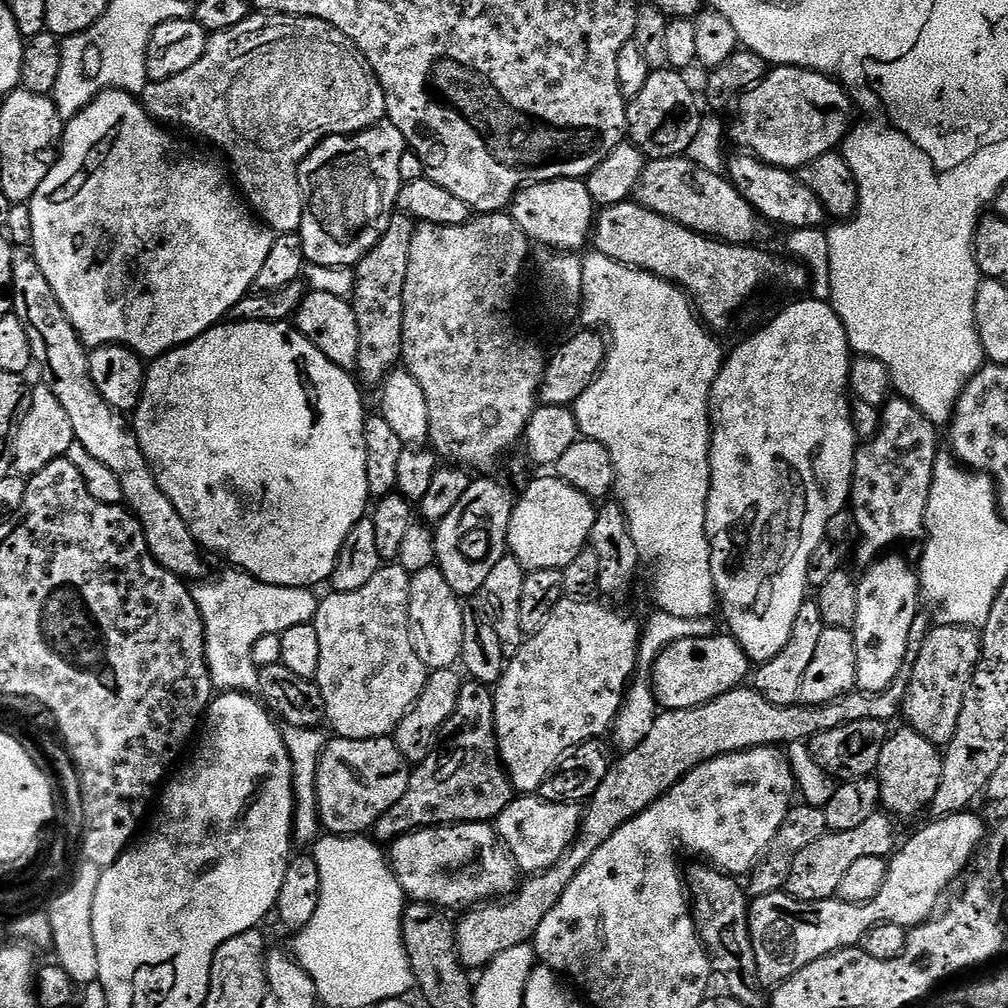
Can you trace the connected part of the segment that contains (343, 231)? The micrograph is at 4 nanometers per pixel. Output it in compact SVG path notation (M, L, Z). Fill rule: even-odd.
M381 122L372 128L366 128L363 132L357 132L351 136L328 136L314 150L310 150L310 154L300 164L300 172L298 174L298 182L300 183L300 193L304 199L304 209L302 210L302 222L300 223L300 231L298 233L302 241L302 250L304 251L304 259L309 265L318 267L332 268L351 268L355 269L357 263L365 254L371 250L374 245L380 241L382 234L386 230L386 226L390 226L392 217L397 211L396 199L400 193L401 178L400 167L402 166L402 158L406 151L404 143L404 135L402 130L398 130L398 126Z

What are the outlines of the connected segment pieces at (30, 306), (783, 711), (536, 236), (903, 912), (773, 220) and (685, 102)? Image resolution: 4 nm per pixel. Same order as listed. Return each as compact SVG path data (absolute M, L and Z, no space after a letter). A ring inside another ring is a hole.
M16 254L12 257L12 312L18 318L18 322L22 322L22 326L26 328L26 338L30 340L33 365L37 369L40 367L39 379L50 390L54 390L54 398L58 398L58 402L62 402L66 415L70 417L70 426L74 426L76 443L86 446L86 450L90 450L90 454L94 454L94 458L98 458L98 462L106 462L106 467L117 476L118 483L122 486L124 504L127 505L132 515L142 526L142 530L146 534L146 546L150 546L152 557L167 572L173 572L181 580L185 582L199 581L205 575L204 560L200 557L202 555L200 545L192 537L192 532L186 526L184 519L178 514L178 510L174 510L170 498L166 498L166 494L162 494L162 490L138 446L138 438L135 431L130 427L129 421L127 424L124 421L127 419L115 408L111 408L96 393L96 388L92 385L92 379L88 376L88 352L85 345L80 343L80 335L73 330L72 323L68 321L66 314L60 308L59 302L54 298L50 286L44 280L44 275L40 273L40 267L28 254L24 254L24 256Z
M752 686L732 688L726 694L693 708L670 708L661 711L650 729L650 734L642 739L636 749L625 751L620 756L621 760L619 757L613 763L606 778L602 778L602 786L594 790L592 799L587 801L582 812L580 833L577 834L572 847L564 853L564 857L554 866L550 866L550 870L529 875L525 879L528 881L525 884L523 881L503 902L485 902L461 915L464 917L456 924L456 952L460 955L461 964L469 970L483 970L488 967L491 960L498 958L498 954L506 954L506 950L514 950L514 946L535 941L538 926L542 926L542 918L546 918L546 914L550 914L550 910L558 906L558 898L566 894L566 886L570 886L578 870L586 866L586 862L590 862L594 850L598 850L598 846L602 846L602 842L606 842L606 838L613 836L626 821L645 812L655 800L664 796L673 784L677 784L686 773L694 770L699 764L705 764L726 754L745 752L751 748L770 748L807 742L818 734L826 734L826 730L846 726L846 722L866 722L867 720L892 722L892 719L895 716L899 717L901 712L901 701L897 697L895 700L892 694L853 694L817 708L810 708L801 703L774 706L774 702L766 702L766 698L762 698L762 694Z
M551 180L541 184L530 184L519 191L510 205L510 215L513 222L527 234L529 241L545 244L548 250L560 254L576 254L584 243L589 243L594 232L594 205L590 198L590 190L584 180Z
M965 810L955 812L953 816L933 819L931 821L933 824L918 829L905 844L903 841L895 855L888 860L888 873L886 882L882 882L882 890L865 904L847 904L839 898L806 902L805 900L796 900L793 896L788 895L787 891L755 897L748 909L748 921L750 922L750 938L754 946L756 973L760 975L761 985L775 986L786 978L790 978L790 974L798 974L798 970L802 970L802 966L806 966L810 962L818 962L818 958L826 958L826 954L837 952L843 948L857 947L860 939L871 928L879 924L893 924L911 930L917 928L919 924L925 924L928 920L933 919L940 895L951 886L952 879L960 871L963 873L973 863L978 849L985 843L984 824L974 813L975 811Z
M739 153L727 161L726 172L730 182L735 189L742 194L744 201L764 217L769 224L793 230L800 228L818 228L825 227L824 219L827 218L828 212L825 201L810 190L799 178L795 171L787 168L775 168L772 164L766 164L756 156L749 153ZM729 172L729 173L728 173Z
M652 70L646 86L628 104L628 136L648 160L683 156L697 143L702 131L700 108L692 88L676 70Z

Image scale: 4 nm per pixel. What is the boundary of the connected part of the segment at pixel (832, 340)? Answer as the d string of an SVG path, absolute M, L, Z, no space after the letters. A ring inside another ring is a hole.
M807 298L800 300L797 304L792 304L789 308L784 308L753 340L748 340L745 344L737 346L733 352L727 353L724 364L720 368L718 378L712 384L712 396L708 400L710 409L710 423L712 425L712 449L710 450L710 470L712 471L712 489L708 495L708 505L706 506L706 530L708 531L708 541L712 547L712 557L710 558L710 566L712 567L712 577L714 578L714 586L719 603L724 608L724 616L728 619L727 631L740 643L741 650L748 655L749 661L755 662L757 665L764 664L770 658L774 658L774 654L778 654L778 650L782 650L782 646L786 646L786 642L790 642L790 630L794 630L794 618L798 618L798 610L802 610L806 593L809 591L808 586L808 563L814 554L814 550L818 550L820 544L825 543L828 532L828 523L839 514L840 511L847 509L850 504L852 495L852 474L855 470L856 453L858 449L858 441L854 434L854 426L852 425L852 405L850 403L850 389L848 386L848 375L850 374L850 366L854 359L854 353L848 346L848 335L842 326L842 322L838 318L836 311L832 309L831 303L827 300L815 300Z

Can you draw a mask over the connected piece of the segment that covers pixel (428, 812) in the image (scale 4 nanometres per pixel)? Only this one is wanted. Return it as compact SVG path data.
M471 678L461 683L458 706L446 722L442 739L421 764L412 768L406 794L402 794L402 798L398 798L398 802L394 802L394 806L390 806L390 810L386 810L382 818L378 818L374 829L377 841L391 842L405 836L407 832L416 832L420 828L438 828L442 824L483 824L495 821L496 817L502 814L504 807L514 799L514 789L496 745L495 705L496 698L489 685Z

